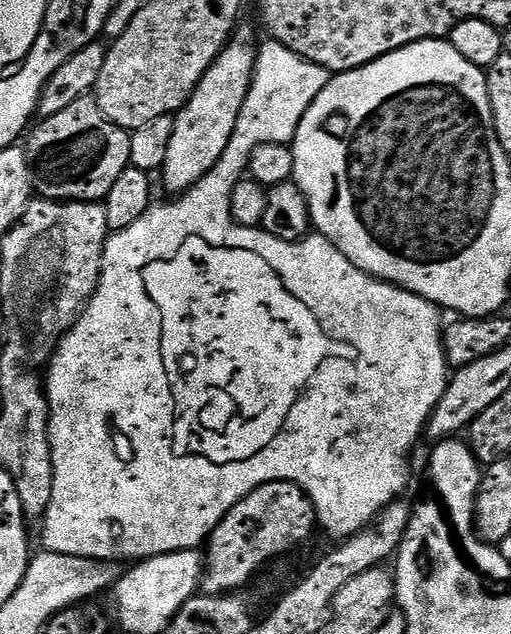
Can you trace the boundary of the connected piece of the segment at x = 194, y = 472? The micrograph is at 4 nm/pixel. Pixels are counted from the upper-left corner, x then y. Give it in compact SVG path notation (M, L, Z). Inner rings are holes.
M272 41L262 42L247 101L243 101L239 121L235 121L235 133L231 133L223 157L219 157L213 168L198 183L191 185L191 189L170 198L173 199L170 203L154 202L135 225L112 232L106 239L97 288L71 330L58 343L47 368L45 396L49 399L53 488L51 505L47 505L43 520L45 528L41 531L44 550L71 557L114 561L144 561L172 551L192 551L208 540L219 521L223 521L225 514L239 505L243 497L264 483L280 479L303 488L317 510L320 530L334 535L334 540L344 541L369 526L388 503L398 502L404 496L401 494L409 483L409 454L417 438L426 430L429 415L439 397L445 392L447 364L442 312L434 303L415 293L359 271L320 233L310 233L297 243L279 241L279 237L271 237L271 233L261 227L241 227L231 217L231 189L235 189L248 172L251 153L255 153L259 145L268 143L292 144L299 121L303 121L307 109L330 78L330 72L291 53L291 49Z

